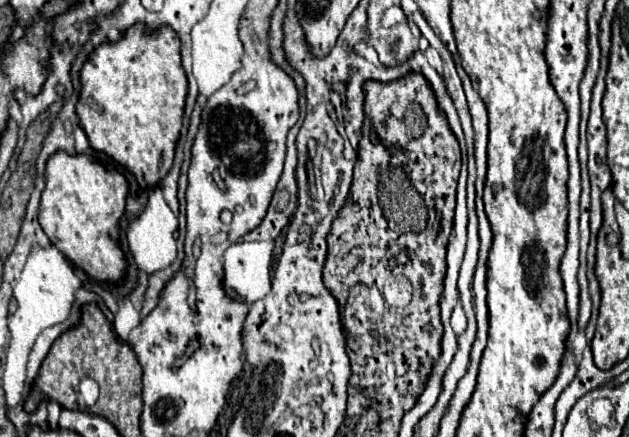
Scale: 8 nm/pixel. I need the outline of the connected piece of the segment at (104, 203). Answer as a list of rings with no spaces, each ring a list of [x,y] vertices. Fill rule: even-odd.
[[[56,151],[46,161],[46,187],[40,199],[38,219],[52,241],[76,267],[100,281],[118,283],[126,271],[124,251],[118,243],[118,221],[128,195],[126,177],[112,165],[112,171],[94,161],[92,155],[68,155]]]

